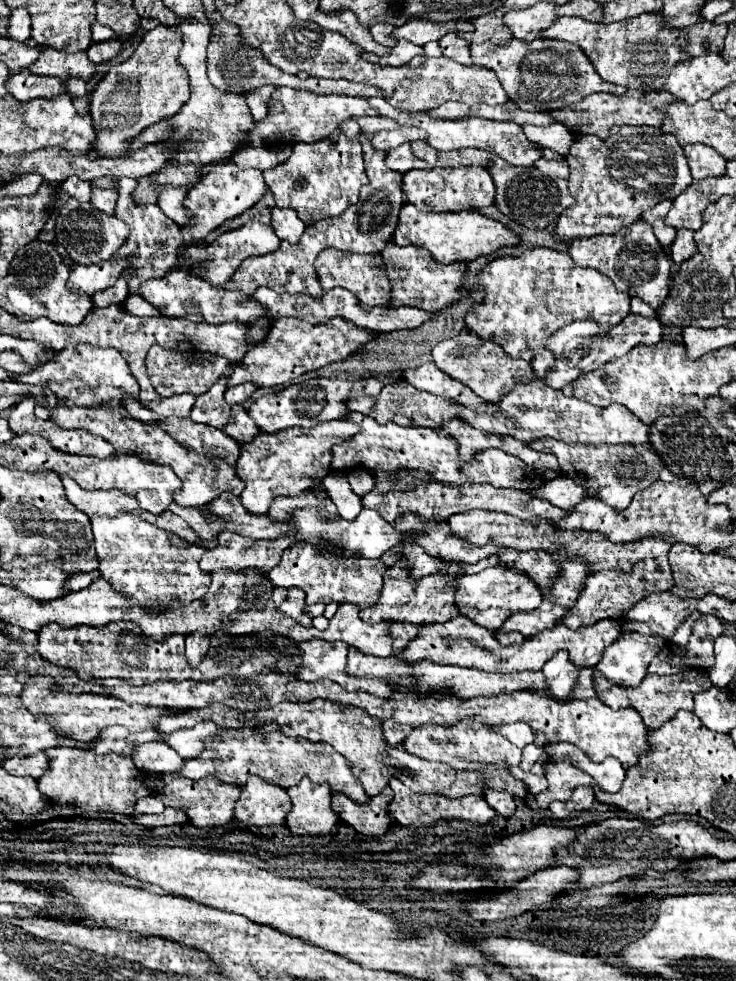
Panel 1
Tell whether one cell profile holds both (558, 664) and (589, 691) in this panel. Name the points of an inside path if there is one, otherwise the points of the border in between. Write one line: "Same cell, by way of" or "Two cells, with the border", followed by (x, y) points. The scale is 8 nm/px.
Two cells, with the border (568, 700), (568, 698), (571, 696), (571, 693), (573, 692), (573, 687), (576, 681), (576, 666)

